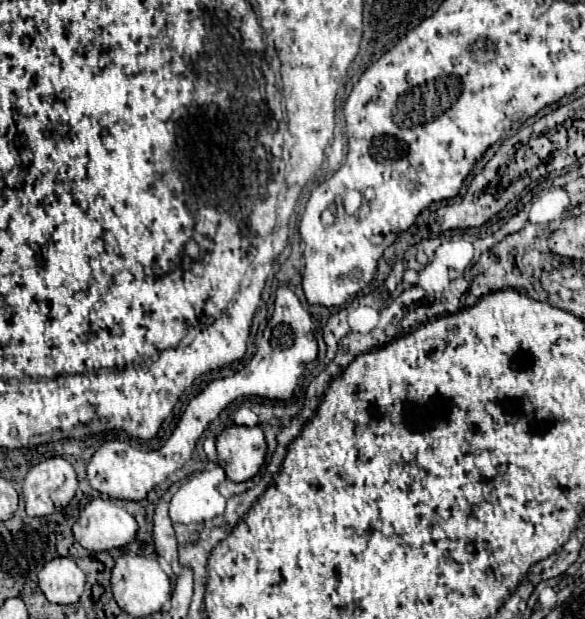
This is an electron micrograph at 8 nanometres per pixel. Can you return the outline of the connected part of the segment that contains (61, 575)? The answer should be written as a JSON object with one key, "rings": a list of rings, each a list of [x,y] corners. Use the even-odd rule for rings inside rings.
{"rings":[[[57,557],[39,571],[39,587],[51,603],[77,603],[85,589],[85,573],[73,559]]]}

